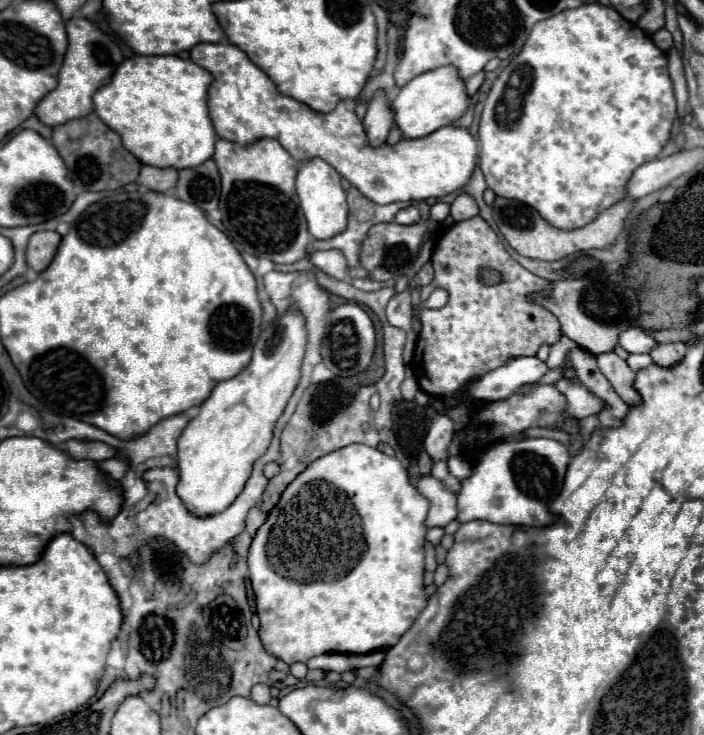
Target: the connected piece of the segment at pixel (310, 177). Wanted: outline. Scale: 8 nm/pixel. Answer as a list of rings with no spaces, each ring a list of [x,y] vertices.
[[[311,158],[311,160],[301,162],[299,172],[297,172],[297,196],[299,196],[299,204],[307,218],[309,232],[313,238],[327,240],[327,238],[335,236],[337,232],[345,230],[347,202],[345,202],[345,190],[341,186],[341,176],[325,160]]]

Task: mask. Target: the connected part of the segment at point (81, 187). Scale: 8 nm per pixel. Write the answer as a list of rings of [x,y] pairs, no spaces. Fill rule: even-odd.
[[[95,112],[69,120],[61,126],[53,128],[53,146],[65,160],[69,168],[69,178],[75,184],[75,192],[101,192],[101,190],[117,190],[125,184],[137,182],[141,162],[123,148],[121,138],[115,130],[111,130]]]

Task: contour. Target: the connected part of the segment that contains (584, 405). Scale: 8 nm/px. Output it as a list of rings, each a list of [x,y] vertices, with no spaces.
[[[561,378],[555,388],[567,398],[567,406],[563,408],[563,414],[567,418],[587,418],[591,414],[597,414],[601,410],[601,400],[593,400],[593,396],[589,396],[589,392],[585,392],[585,388],[581,388],[581,384],[577,384],[577,380],[569,380],[569,378]]]

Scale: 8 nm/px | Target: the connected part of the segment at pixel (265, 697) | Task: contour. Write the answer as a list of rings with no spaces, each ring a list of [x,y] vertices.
[[[257,684],[257,686],[253,686],[253,690],[251,690],[251,700],[253,700],[255,704],[261,704],[261,706],[269,704],[269,700],[271,700],[269,686],[267,686],[267,684]]]

